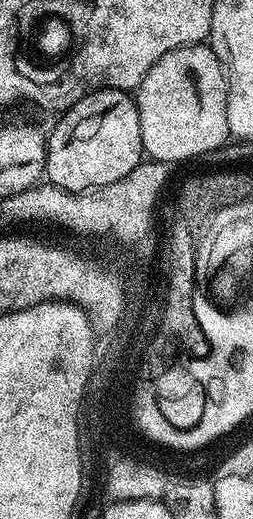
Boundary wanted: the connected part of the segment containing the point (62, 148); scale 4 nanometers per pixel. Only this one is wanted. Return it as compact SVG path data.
M90 91L57 119L60 120L53 125L52 132L49 130L46 135L44 166L47 182L63 191L91 191L93 187L110 185L110 181L126 177L142 161L142 125L138 121L135 98L127 91Z

